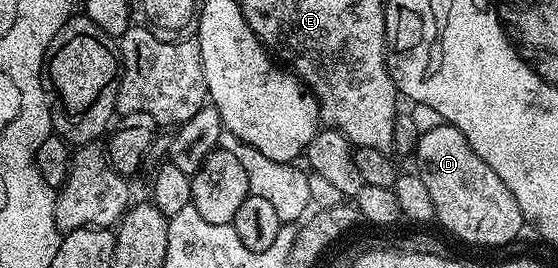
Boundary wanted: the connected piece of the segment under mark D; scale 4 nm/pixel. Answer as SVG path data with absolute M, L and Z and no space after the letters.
M443 122L440 127L421 134L414 159L420 162L418 174L430 193L430 201L434 201L436 219L450 234L457 235L468 243L485 243L488 247L500 247L519 233L520 226L525 226L526 220L518 209L518 201L514 201L502 177L498 177L498 173L494 173L494 169L490 169L490 165L482 161L482 157L474 151L470 141L466 141L462 132L451 127L449 123Z

